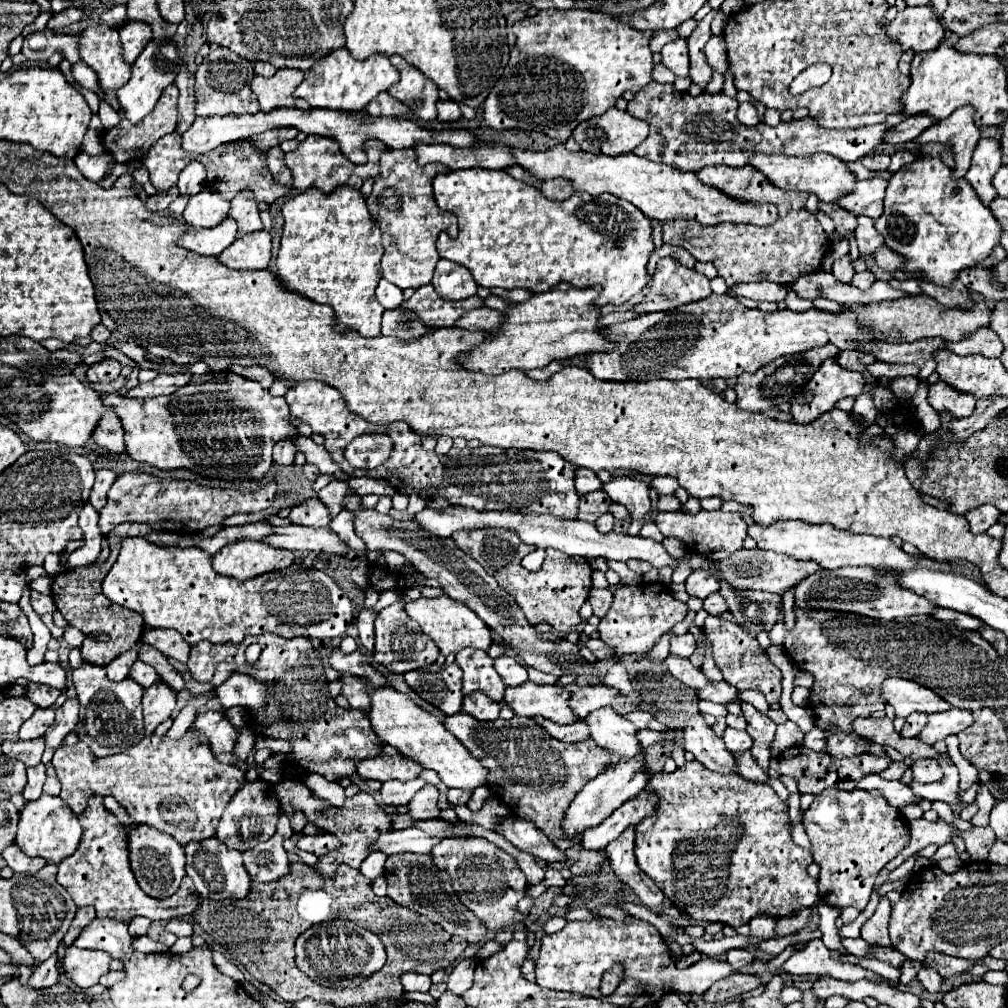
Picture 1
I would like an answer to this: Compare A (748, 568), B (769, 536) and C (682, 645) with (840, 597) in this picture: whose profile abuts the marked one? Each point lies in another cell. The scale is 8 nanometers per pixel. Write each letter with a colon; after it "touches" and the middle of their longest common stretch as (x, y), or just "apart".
A: touches (807, 576)
B: touches (852, 566)
C: apart

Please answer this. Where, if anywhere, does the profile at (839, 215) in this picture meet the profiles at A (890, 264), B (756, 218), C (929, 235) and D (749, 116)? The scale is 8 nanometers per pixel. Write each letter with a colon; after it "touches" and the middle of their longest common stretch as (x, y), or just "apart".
A: apart
B: apart
C: apart
D: apart

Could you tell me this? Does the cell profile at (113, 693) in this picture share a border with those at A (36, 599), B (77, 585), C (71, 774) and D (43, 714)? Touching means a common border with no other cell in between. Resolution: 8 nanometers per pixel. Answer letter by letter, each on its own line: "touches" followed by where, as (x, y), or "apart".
A: apart
B: touches (94, 663)
C: touches (111, 754)
D: apart

